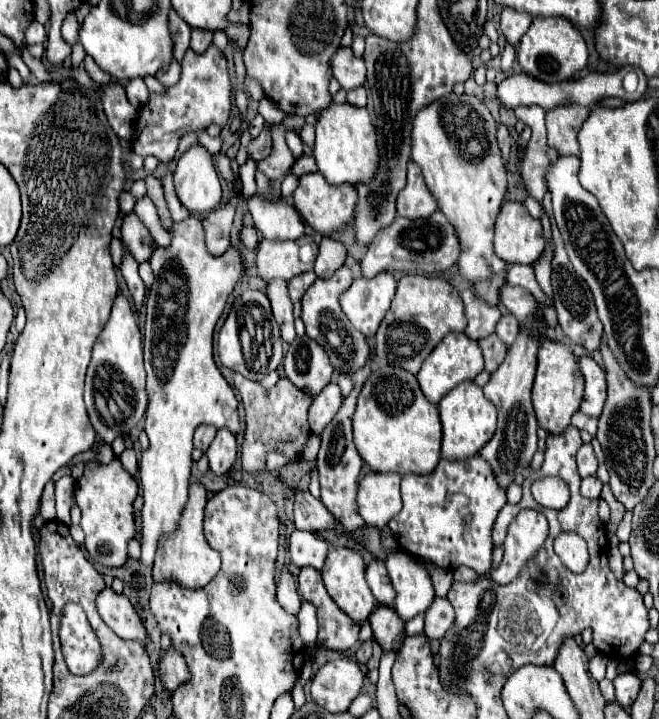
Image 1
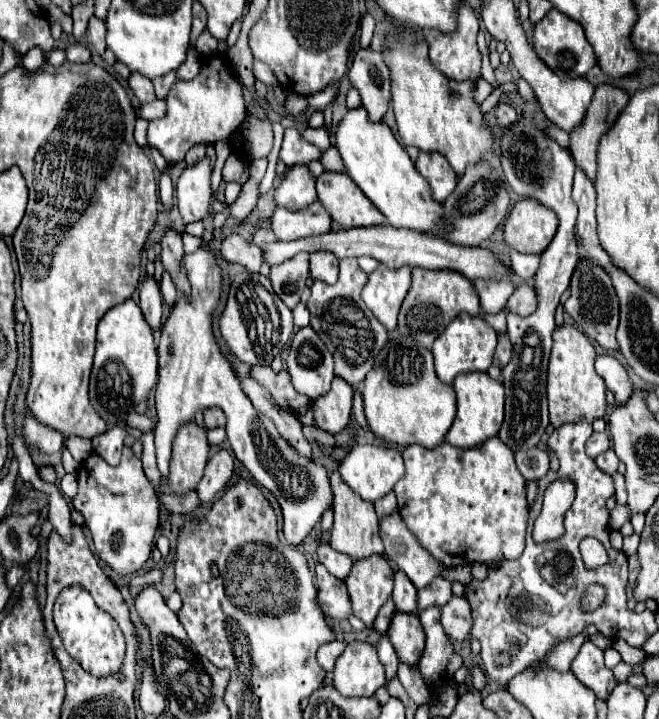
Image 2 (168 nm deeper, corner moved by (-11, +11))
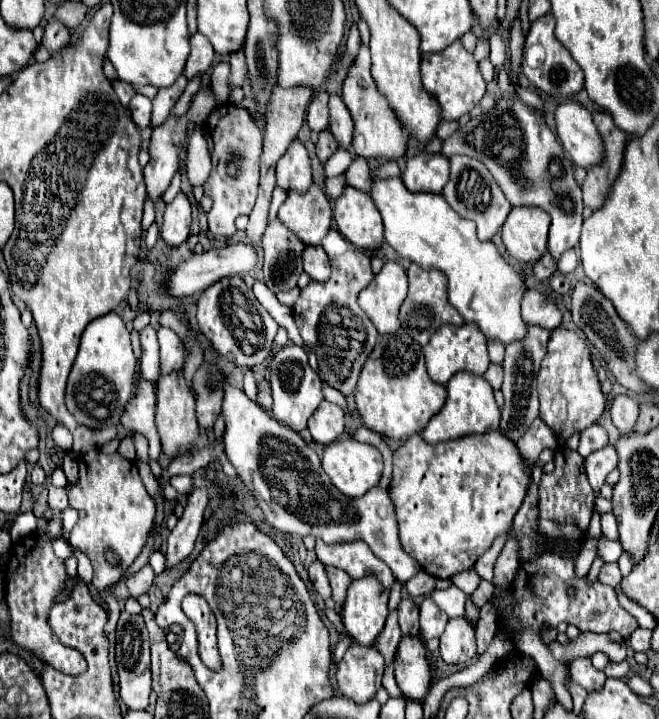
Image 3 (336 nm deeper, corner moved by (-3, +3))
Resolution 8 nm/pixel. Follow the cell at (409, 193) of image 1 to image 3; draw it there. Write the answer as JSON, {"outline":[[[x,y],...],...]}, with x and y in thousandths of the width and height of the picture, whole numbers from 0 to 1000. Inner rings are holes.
{"outline":[[[671,214],[625,217],[610,239],[610,250],[622,267],[668,270],[683,248],[683,225]]]}

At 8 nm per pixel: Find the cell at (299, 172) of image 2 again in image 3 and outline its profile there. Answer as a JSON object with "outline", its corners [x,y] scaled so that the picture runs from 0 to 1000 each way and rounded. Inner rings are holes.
{"outline":[[[446,195],[419,231],[419,256],[434,267],[461,270],[473,259],[470,220],[455,195]]]}

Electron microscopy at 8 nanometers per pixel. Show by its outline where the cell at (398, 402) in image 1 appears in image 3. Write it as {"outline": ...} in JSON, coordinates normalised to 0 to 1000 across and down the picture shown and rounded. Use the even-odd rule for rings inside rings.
{"outline":[[[601,462],[595,467],[577,467],[564,495],[546,517],[537,554],[555,595],[592,612],[616,612],[637,604],[662,573],[674,567],[677,540],[653,529],[643,509],[640,484],[613,462]]]}

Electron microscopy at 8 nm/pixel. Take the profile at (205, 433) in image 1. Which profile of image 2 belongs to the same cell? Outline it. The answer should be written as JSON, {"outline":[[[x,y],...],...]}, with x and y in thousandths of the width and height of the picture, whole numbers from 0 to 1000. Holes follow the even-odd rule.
{"outline":[[[316,567],[310,573],[310,590],[313,590],[316,598],[331,595],[331,592],[343,592],[343,579],[340,579],[340,573],[334,567]]]}

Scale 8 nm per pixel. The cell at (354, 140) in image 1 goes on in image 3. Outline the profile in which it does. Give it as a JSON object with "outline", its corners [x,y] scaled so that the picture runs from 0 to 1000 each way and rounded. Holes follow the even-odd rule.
{"outline":[[[574,242],[561,245],[564,261],[561,275],[571,284],[571,289],[580,298],[583,306],[583,334],[601,348],[604,356],[637,367],[646,376],[668,376],[680,384],[680,414],[683,423],[701,437],[707,448],[719,448],[728,453],[728,459],[737,465],[737,470],[756,470],[765,478],[780,476],[786,470],[795,470],[798,451],[789,439],[789,412],[795,409],[798,398],[789,381],[759,356],[753,342],[747,337],[728,337],[722,331],[722,312],[716,306],[704,306],[686,289],[680,289],[680,281],[668,270],[649,270],[634,273],[619,267],[610,248],[577,248]]]}

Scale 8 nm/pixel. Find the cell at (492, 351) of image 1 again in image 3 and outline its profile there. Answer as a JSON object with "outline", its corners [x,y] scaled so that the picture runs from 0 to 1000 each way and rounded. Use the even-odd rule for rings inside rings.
{"outline":[[[744,506],[741,509],[741,515],[734,517],[734,526],[747,534],[747,540],[759,540],[759,534],[762,534],[762,509],[756,509],[756,506]]]}

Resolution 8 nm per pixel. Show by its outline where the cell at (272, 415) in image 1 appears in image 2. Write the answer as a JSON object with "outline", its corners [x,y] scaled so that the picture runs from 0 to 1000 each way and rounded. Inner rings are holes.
{"outline":[[[385,509],[382,512],[382,523],[388,526],[388,531],[395,537],[401,537],[413,554],[434,570],[449,570],[452,565],[458,562],[467,562],[470,556],[464,551],[455,551],[443,531],[440,531],[440,523],[434,515],[425,515],[425,517],[413,517],[410,509]]]}

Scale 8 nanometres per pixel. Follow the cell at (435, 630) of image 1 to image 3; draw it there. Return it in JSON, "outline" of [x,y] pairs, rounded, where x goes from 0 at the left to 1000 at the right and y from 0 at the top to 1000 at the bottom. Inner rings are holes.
{"outline":[[[686,860],[668,885],[668,912],[677,924],[710,924],[722,912],[719,876],[704,860]]]}

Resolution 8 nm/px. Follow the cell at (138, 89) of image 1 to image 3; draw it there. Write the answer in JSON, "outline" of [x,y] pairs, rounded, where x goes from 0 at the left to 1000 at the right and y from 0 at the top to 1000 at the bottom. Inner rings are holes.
{"outline":[[[206,128],[197,139],[197,159],[200,159],[200,167],[209,172],[209,175],[225,175],[228,172],[228,156],[231,156],[231,142],[215,134],[212,128]]]}

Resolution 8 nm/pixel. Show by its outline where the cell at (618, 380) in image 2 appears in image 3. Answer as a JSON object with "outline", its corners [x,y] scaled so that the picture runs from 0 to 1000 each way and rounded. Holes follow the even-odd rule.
{"outline":[[[938,548],[929,554],[926,579],[929,579],[932,592],[941,598],[941,604],[953,604],[962,598],[962,590],[968,581],[968,559],[956,551]]]}

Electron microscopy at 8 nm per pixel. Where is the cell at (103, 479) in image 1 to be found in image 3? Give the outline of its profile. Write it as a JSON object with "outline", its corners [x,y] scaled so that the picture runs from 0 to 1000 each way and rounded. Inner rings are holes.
{"outline":[[[152,626],[134,629],[118,643],[118,668],[100,673],[103,701],[118,709],[121,720],[106,743],[106,757],[127,768],[143,790],[140,812],[149,821],[173,815],[185,796],[212,773],[225,740],[237,718],[237,701],[222,684],[209,648],[200,640],[185,637],[179,629],[155,631]]]}

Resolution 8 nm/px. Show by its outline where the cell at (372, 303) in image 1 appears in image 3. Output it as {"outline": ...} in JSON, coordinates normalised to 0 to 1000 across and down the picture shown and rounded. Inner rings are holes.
{"outline":[[[583,364],[568,389],[543,409],[546,428],[558,437],[577,465],[598,465],[607,456],[604,431],[619,409],[619,387],[604,364]]]}

